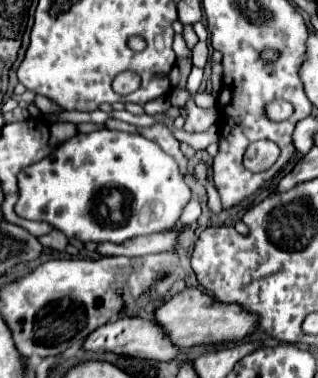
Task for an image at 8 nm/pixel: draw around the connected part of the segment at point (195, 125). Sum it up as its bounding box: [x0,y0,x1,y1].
[184,101,218,133]

